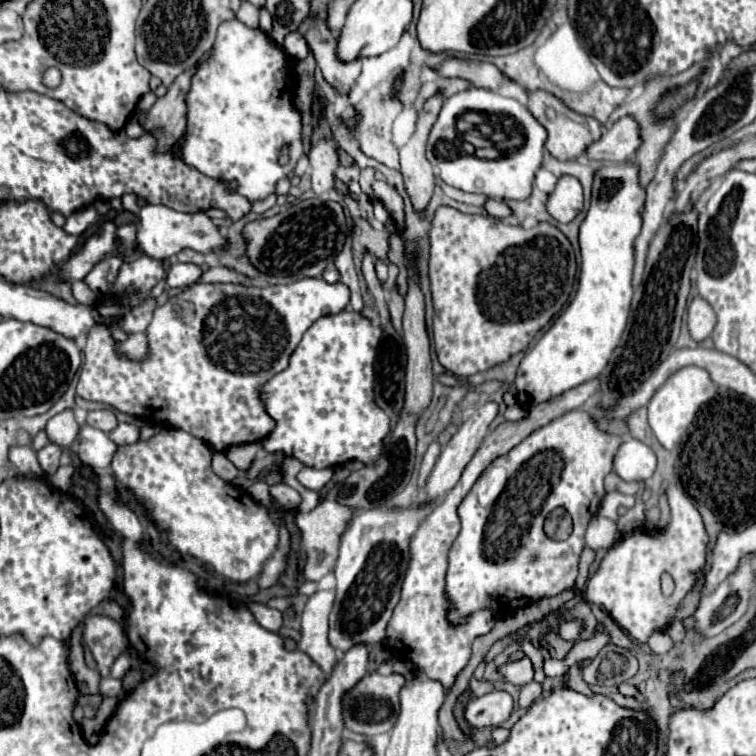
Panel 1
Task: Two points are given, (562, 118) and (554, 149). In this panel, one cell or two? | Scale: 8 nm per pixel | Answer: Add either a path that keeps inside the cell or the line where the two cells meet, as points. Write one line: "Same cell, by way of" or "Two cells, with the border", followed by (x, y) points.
Same cell, by way of (563, 134)

